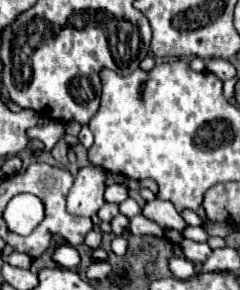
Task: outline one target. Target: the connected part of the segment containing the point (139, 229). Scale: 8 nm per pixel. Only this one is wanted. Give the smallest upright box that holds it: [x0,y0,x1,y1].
[129,215,165,237]

